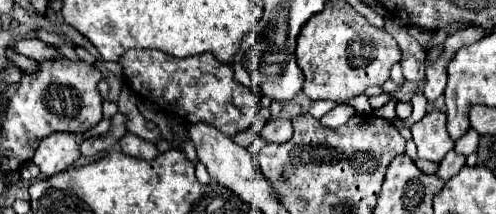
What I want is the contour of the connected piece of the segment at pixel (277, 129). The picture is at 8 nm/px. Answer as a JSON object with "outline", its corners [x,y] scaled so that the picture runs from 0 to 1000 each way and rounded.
{"outline":[[[542,561],[526,617],[526,636],[534,636],[542,664],[579,664],[591,626],[591,589],[587,561]]]}

